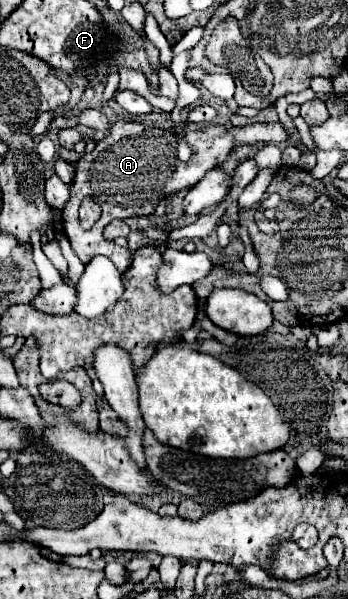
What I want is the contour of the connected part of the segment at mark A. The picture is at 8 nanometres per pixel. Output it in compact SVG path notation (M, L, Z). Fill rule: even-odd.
M117 120L111 126L111 132L97 142L95 150L91 154L85 154L79 158L75 166L75 180L71 184L71 196L65 208L61 210L63 218L63 232L69 238L75 254L81 258L83 264L89 264L95 256L103 254L117 266L119 272L125 272L129 268L129 262L133 262L133 256L129 248L113 246L113 242L103 238L103 228L113 218L133 218L141 214L153 214L157 204L163 196L171 196L179 190L195 186L207 170L217 168L227 154L235 148L237 142L241 144L255 144L255 142L283 142L287 138L287 130L277 124L253 124L245 128L225 128L225 126L209 126L205 130L187 132L185 142L193 150L191 158L187 162L181 162L177 158L177 134L155 128L149 124L129 122L129 120ZM85 196L91 196L101 206L101 218L95 222L95 226L87 232L81 232L79 226L79 204Z

